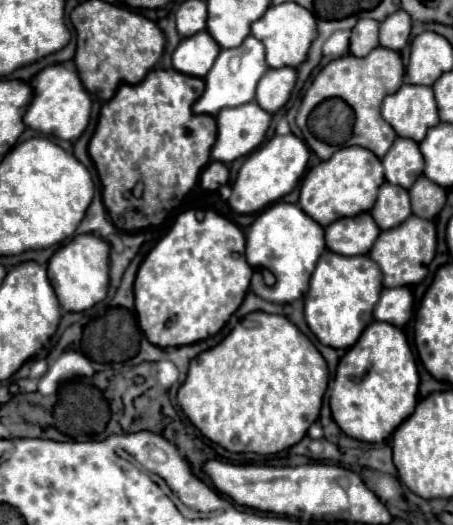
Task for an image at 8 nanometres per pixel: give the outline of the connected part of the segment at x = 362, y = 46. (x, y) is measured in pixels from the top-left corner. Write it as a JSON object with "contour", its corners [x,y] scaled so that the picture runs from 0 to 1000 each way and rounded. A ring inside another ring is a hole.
{"contour":[[[821,34],[790,38],[786,53],[777,53],[773,103],[808,107],[821,91],[830,91],[834,88],[834,53],[839,53],[839,46]]]}

